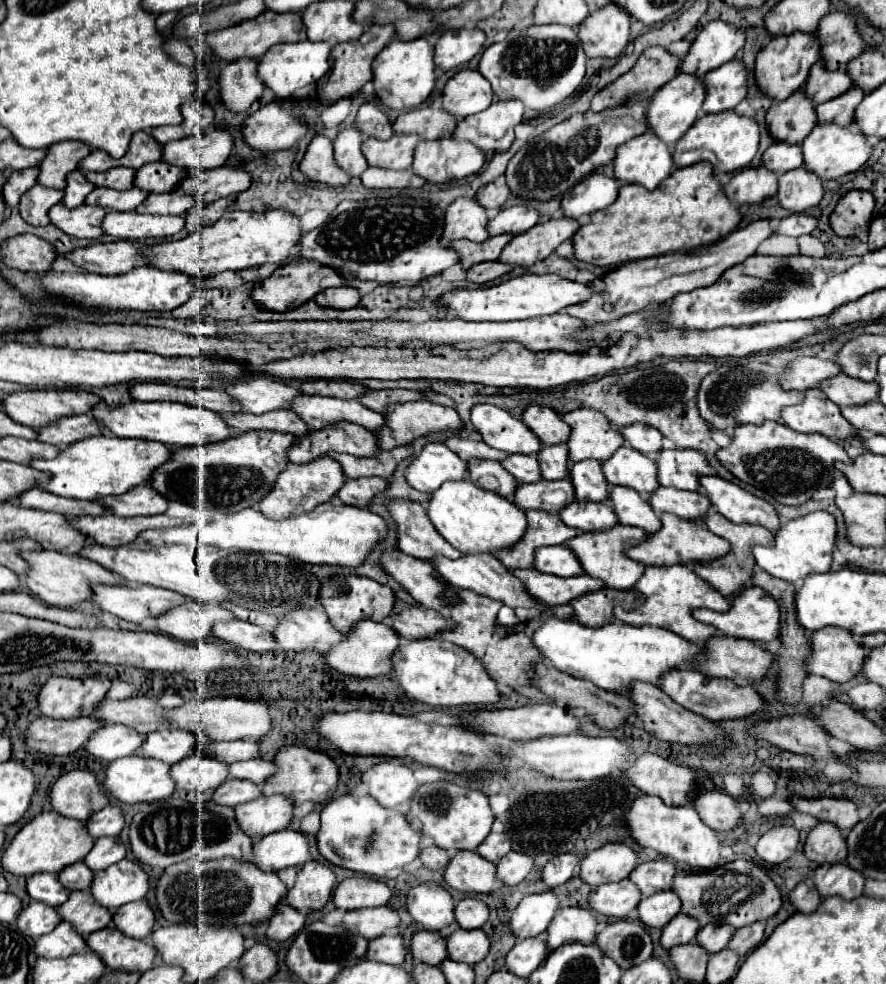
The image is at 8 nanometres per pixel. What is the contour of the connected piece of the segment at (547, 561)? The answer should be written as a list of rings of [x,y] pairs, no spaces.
[[[566,545],[538,549],[536,569],[542,573],[558,575],[558,577],[574,577],[584,573],[578,557],[574,557],[574,551],[570,551]]]

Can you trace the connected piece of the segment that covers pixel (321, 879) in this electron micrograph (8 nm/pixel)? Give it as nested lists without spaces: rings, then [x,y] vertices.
[[[318,861],[280,869],[276,875],[284,881],[288,889],[286,903],[298,911],[322,909],[328,903],[330,893],[336,885],[332,869]]]

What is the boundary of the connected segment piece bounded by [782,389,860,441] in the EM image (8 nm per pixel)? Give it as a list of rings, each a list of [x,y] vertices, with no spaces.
[[[822,389],[804,391],[804,401],[786,407],[782,411],[782,421],[798,433],[822,433],[832,441],[842,441],[846,437],[860,435],[840,413],[840,407],[832,403]]]

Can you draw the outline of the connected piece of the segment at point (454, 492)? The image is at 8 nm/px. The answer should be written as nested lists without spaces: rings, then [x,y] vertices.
[[[470,479],[446,481],[430,495],[428,517],[436,531],[462,553],[496,553],[516,545],[526,533],[526,515],[512,501],[476,487]]]

